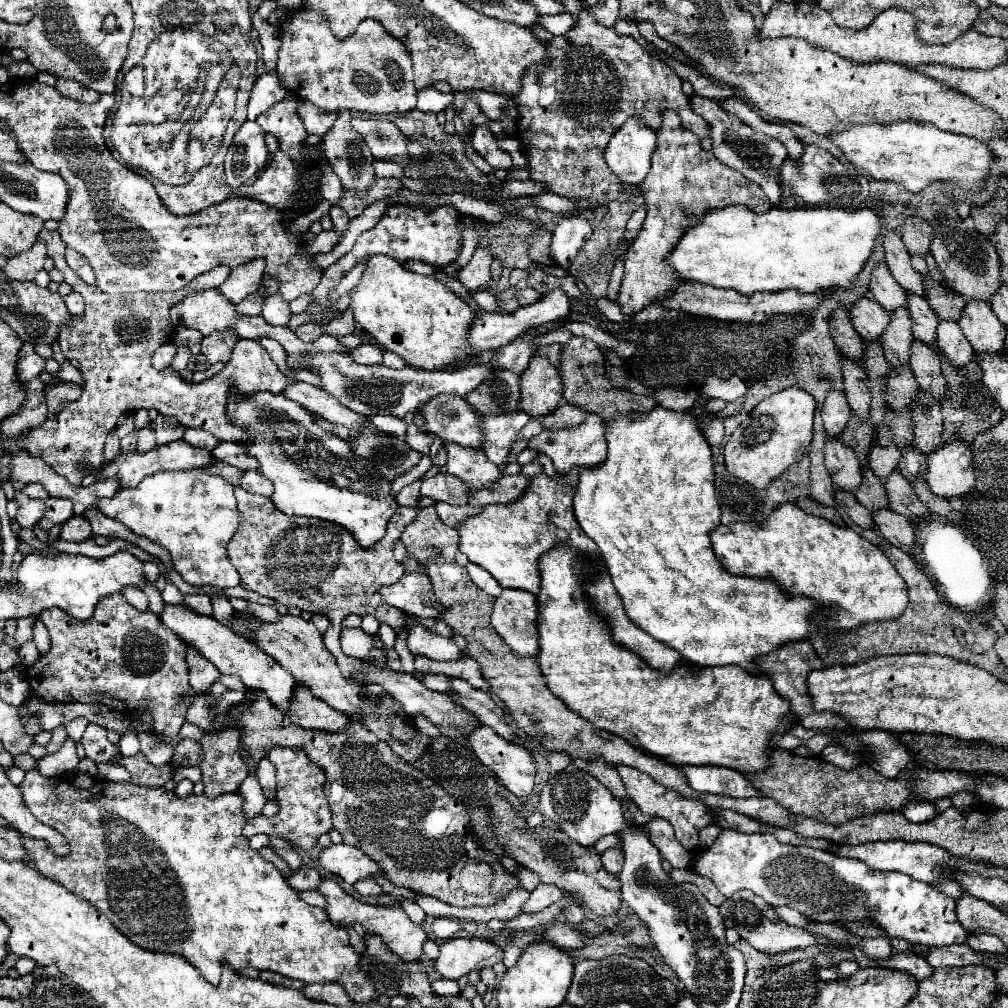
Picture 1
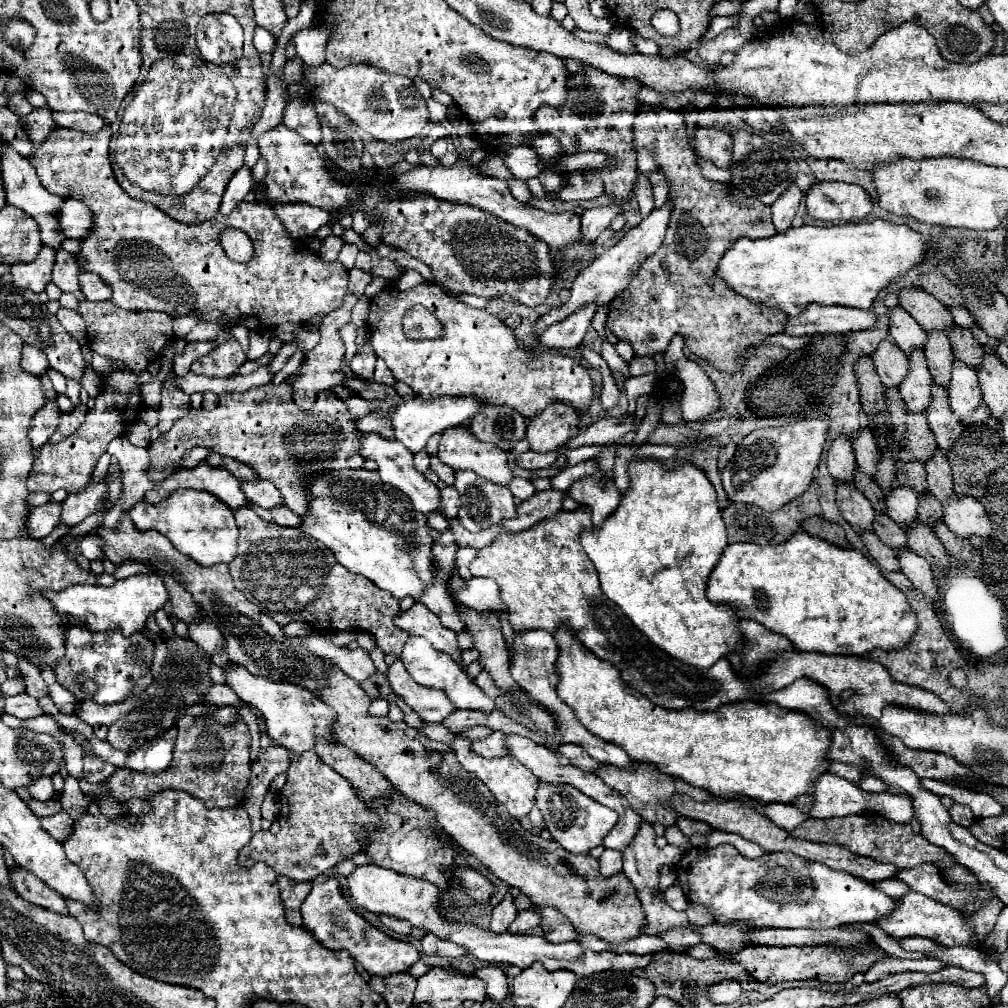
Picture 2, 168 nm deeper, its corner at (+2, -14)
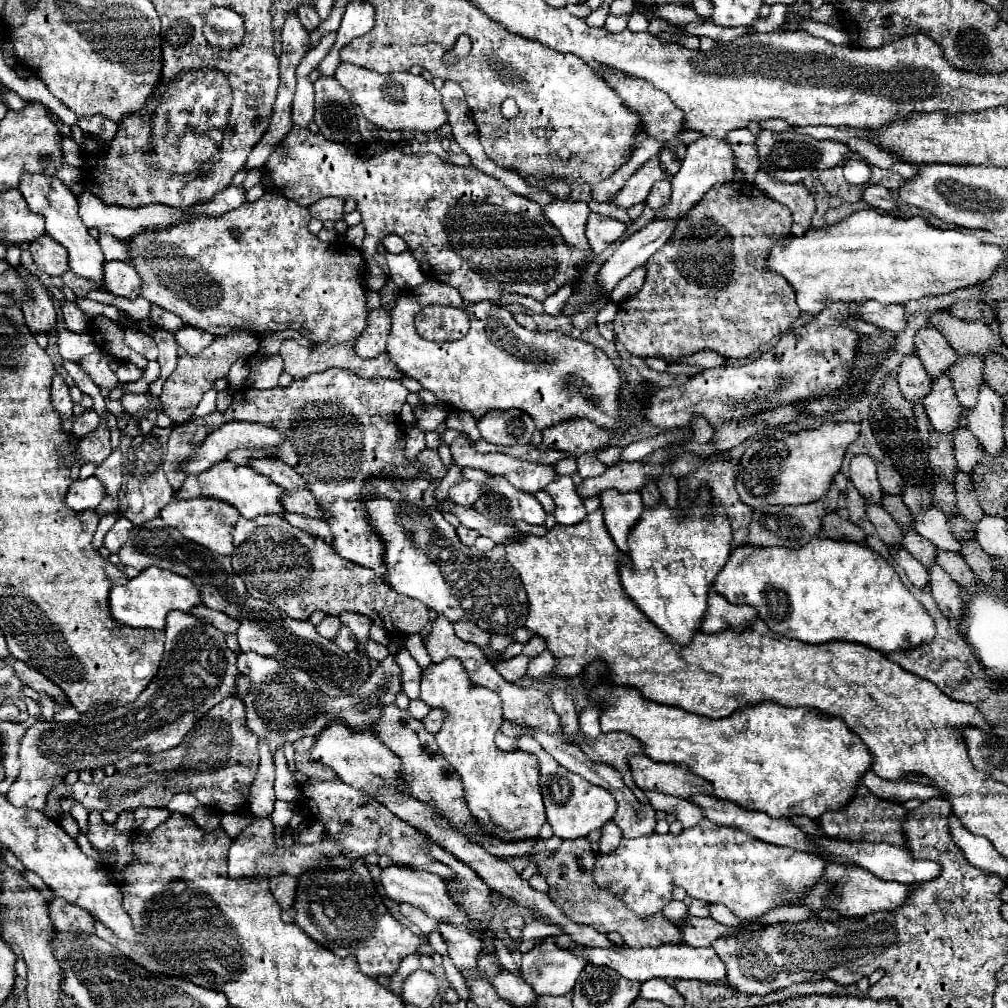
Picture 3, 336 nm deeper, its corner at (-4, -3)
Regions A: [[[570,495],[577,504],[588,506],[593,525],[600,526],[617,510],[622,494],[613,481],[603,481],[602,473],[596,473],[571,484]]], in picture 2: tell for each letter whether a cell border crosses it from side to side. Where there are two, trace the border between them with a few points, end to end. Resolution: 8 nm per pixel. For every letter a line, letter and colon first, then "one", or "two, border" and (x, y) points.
A: one

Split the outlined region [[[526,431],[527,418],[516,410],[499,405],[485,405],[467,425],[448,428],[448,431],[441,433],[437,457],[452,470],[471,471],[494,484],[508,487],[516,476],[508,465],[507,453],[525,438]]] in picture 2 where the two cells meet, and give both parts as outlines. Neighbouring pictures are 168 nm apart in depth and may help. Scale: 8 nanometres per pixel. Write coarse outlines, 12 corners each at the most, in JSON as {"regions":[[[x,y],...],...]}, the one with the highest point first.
{"regions":[[[485,405],[467,425],[480,442],[508,453],[525,438],[527,418]],[[468,425],[441,433],[437,457],[499,486],[516,477],[507,453]]]}

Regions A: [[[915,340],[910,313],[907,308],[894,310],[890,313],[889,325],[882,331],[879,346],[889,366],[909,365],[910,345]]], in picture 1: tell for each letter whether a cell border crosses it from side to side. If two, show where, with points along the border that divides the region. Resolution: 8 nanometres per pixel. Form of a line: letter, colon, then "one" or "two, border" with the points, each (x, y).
A: one

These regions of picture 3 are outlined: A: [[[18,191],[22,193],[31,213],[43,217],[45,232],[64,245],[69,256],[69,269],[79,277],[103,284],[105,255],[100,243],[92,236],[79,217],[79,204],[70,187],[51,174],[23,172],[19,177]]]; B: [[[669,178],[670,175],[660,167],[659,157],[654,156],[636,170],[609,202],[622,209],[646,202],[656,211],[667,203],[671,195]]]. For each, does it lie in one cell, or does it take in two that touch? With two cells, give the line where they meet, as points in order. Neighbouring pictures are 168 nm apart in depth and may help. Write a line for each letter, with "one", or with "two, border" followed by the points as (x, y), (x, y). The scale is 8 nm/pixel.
A: one
B: two, border (668, 180), (666, 178), (657, 180), (649, 188), (644, 199), (645, 201)

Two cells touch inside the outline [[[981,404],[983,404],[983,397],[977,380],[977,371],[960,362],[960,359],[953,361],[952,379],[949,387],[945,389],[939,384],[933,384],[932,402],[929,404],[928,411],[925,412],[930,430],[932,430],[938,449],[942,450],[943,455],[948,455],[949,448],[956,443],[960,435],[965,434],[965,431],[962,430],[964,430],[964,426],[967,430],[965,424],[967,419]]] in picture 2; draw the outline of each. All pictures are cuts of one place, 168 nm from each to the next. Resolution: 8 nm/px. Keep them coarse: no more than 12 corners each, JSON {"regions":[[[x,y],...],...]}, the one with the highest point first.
{"regions":[[[953,361],[947,392],[964,423],[983,404],[977,371]],[[934,383],[927,416],[948,455],[967,426],[952,412],[947,389]]]}

